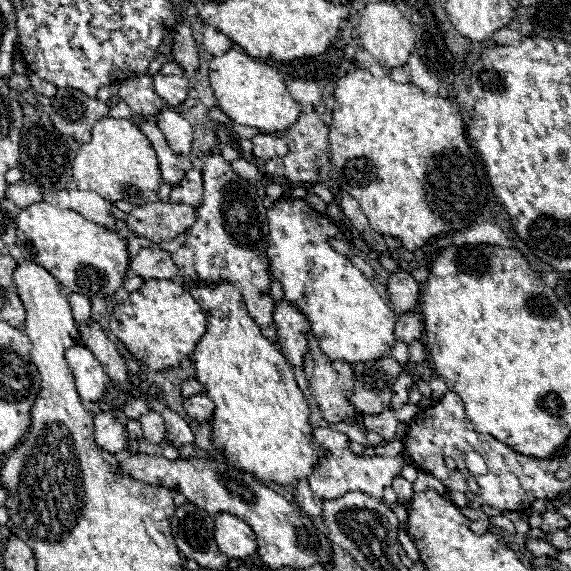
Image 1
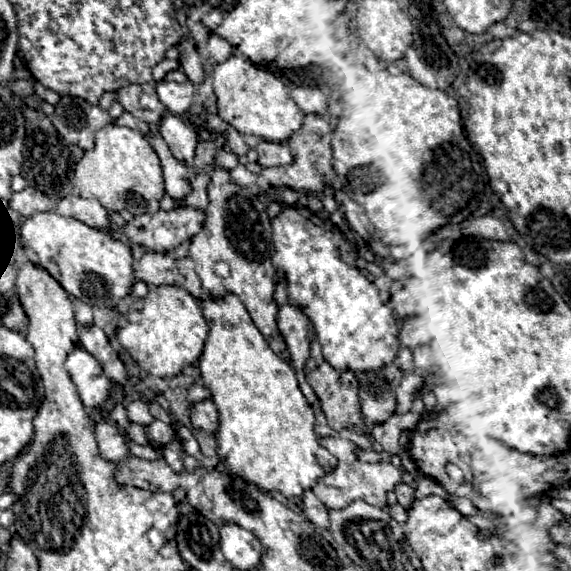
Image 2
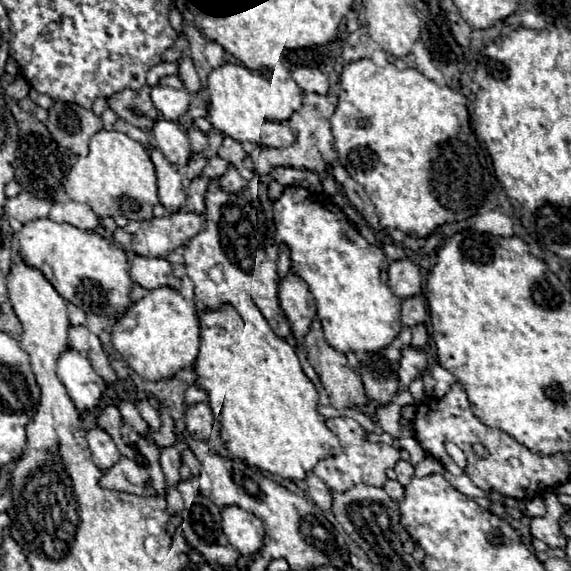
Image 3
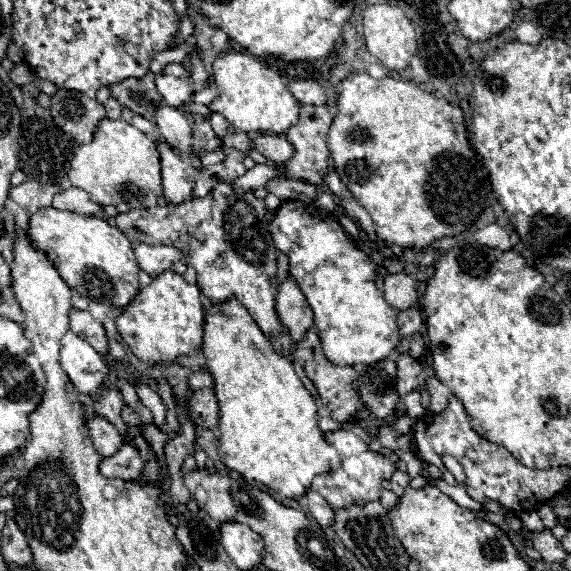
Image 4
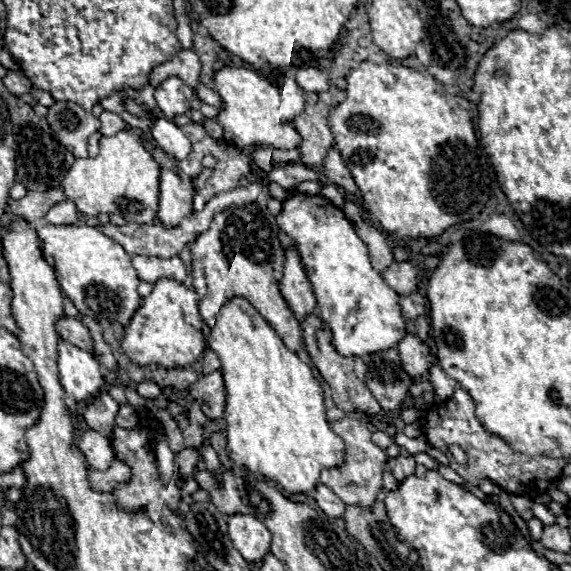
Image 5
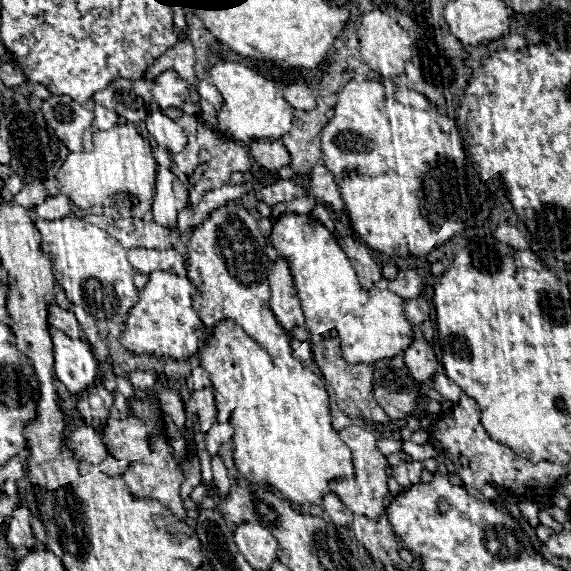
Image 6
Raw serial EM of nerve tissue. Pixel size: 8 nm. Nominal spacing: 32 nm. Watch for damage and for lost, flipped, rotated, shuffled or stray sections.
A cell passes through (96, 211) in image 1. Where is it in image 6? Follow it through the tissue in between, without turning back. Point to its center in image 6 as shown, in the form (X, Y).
(56, 208)

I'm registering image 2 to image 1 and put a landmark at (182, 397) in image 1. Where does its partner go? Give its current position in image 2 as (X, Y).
(185, 405)

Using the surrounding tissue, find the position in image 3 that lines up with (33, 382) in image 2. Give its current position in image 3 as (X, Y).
(27, 387)

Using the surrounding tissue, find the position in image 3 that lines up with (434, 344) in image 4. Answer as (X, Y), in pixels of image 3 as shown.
(437, 331)

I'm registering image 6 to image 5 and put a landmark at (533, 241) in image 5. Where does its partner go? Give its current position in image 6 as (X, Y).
(539, 247)

